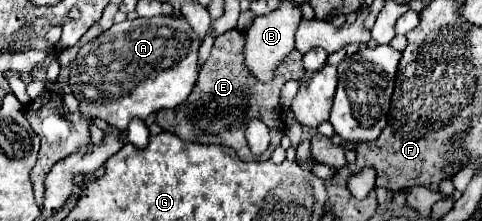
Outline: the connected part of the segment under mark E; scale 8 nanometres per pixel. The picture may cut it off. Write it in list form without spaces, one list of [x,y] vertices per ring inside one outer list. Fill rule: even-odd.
[[[228,30],[226,34],[218,36],[212,48],[212,56],[208,62],[200,68],[200,82],[194,84],[190,96],[176,108],[164,108],[156,112],[156,124],[180,136],[182,140],[188,142],[200,142],[200,144],[224,144],[232,146],[240,160],[244,162],[264,162],[270,158],[272,150],[280,144],[284,136],[284,122],[280,116],[280,88],[288,80],[300,80],[306,72],[302,68],[302,54],[292,50],[284,64],[280,64],[280,72],[276,74],[276,80],[270,84],[260,84],[246,68],[244,68],[244,58],[242,58],[242,44],[244,44],[244,34],[238,30]],[[252,118],[262,118],[264,124],[272,130],[272,144],[262,156],[254,156],[248,148],[248,142],[244,138],[246,122]]]

